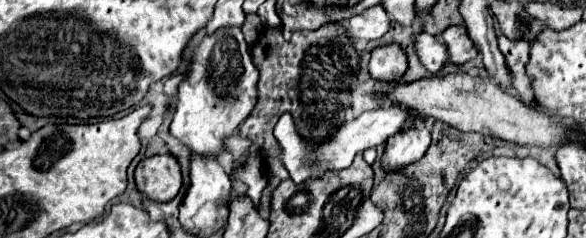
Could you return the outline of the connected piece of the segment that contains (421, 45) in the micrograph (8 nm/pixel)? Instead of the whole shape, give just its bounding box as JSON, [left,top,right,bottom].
[416,33,448,73]

